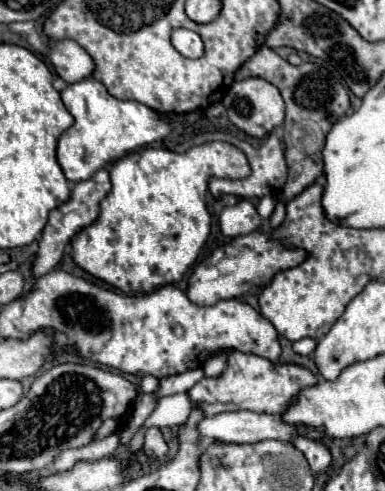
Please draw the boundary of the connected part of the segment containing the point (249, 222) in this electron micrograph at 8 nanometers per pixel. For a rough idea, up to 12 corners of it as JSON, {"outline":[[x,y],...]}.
{"outline":[[240,200],[220,214],[220,230],[234,238],[262,226],[252,202]]}

